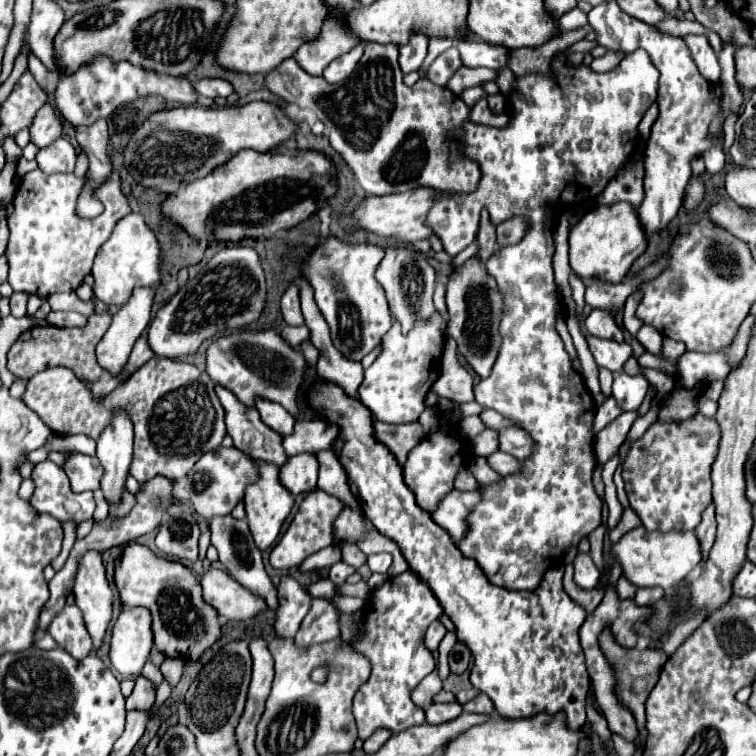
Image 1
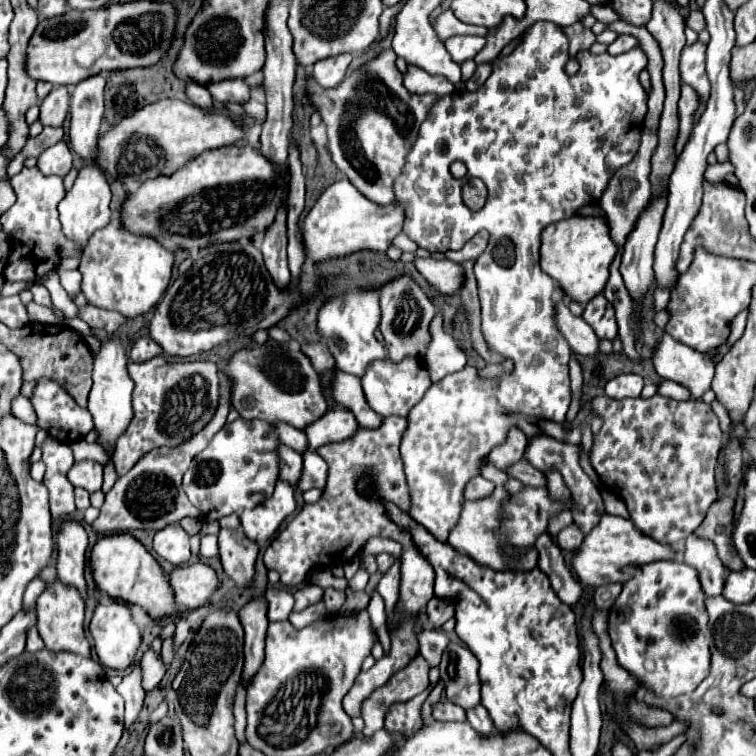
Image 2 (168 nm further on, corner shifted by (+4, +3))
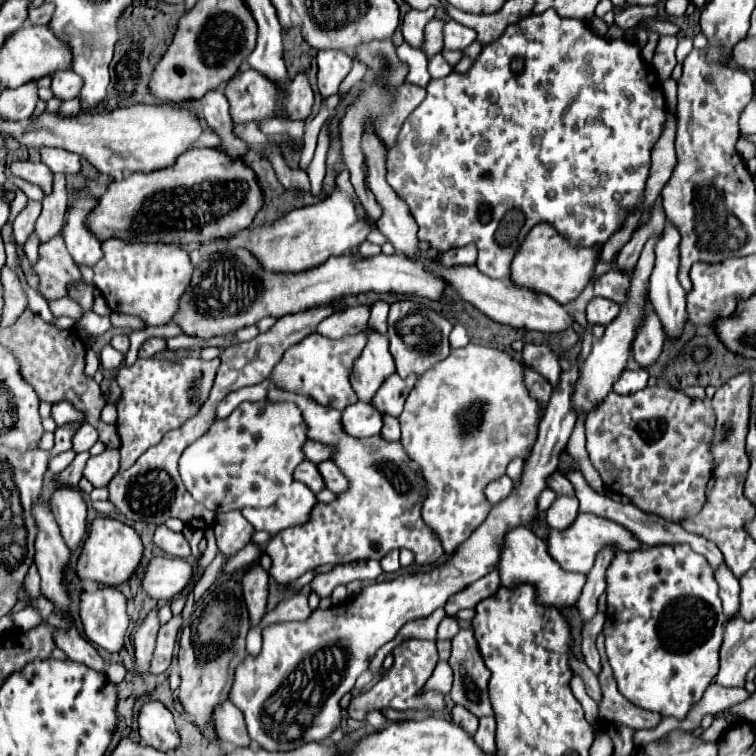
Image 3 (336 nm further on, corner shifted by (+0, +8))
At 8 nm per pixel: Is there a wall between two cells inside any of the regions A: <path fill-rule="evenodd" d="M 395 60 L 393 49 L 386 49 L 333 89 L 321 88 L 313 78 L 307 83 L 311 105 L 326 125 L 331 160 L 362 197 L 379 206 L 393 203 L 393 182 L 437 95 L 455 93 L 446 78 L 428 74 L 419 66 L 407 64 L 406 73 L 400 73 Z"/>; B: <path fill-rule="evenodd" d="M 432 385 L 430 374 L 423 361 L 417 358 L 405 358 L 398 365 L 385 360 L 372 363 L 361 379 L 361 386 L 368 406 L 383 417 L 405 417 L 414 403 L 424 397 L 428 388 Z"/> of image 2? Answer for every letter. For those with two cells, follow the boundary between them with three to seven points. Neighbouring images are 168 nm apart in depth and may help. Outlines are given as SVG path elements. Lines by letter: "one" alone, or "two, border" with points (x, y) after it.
A: two, border (403, 73), (402, 84), (411, 92), (437, 94)
B: one

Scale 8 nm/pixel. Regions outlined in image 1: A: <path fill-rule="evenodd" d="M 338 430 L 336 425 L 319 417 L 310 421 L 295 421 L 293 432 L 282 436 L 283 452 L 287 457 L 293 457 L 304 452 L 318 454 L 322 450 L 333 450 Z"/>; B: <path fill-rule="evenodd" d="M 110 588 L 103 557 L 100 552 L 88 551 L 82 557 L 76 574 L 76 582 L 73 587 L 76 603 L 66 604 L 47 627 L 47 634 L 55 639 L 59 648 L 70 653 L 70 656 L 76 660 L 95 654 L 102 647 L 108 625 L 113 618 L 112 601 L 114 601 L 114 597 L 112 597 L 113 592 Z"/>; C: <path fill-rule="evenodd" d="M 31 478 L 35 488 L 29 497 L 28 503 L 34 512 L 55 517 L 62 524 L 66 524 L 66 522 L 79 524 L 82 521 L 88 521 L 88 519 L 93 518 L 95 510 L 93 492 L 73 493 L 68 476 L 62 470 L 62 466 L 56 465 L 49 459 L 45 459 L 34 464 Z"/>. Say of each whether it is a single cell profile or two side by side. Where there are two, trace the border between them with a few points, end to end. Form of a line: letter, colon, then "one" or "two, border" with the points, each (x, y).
A: one
B: two, border (76, 604), (82, 614), (93, 653)
C: one

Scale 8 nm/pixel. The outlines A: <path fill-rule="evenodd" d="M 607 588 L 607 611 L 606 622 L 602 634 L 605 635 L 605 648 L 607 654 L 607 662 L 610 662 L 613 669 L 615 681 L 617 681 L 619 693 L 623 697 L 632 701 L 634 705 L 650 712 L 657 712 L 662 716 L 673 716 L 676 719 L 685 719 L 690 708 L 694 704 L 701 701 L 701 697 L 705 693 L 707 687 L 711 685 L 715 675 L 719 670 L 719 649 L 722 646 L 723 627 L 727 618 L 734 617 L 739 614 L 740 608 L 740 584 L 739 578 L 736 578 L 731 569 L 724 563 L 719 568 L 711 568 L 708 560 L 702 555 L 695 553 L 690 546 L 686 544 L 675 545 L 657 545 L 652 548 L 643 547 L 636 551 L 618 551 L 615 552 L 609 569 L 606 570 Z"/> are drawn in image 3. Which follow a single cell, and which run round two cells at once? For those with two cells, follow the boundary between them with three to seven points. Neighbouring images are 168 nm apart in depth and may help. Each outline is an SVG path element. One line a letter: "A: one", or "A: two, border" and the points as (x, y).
A: two, border (714, 568), (713, 574), (718, 586), (718, 596), (726, 618)

